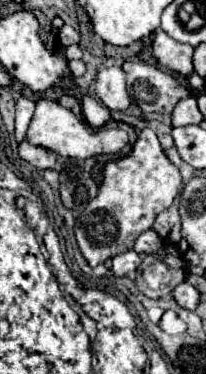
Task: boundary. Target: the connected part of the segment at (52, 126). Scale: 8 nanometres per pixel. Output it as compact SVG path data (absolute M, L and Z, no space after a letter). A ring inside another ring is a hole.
M39 100L33 120L27 130L27 140L35 146L43 146L53 150L59 156L65 158L93 158L99 154L115 154L127 144L127 132L121 128L99 128L91 130L85 122L81 122L69 108L61 106L53 100Z

